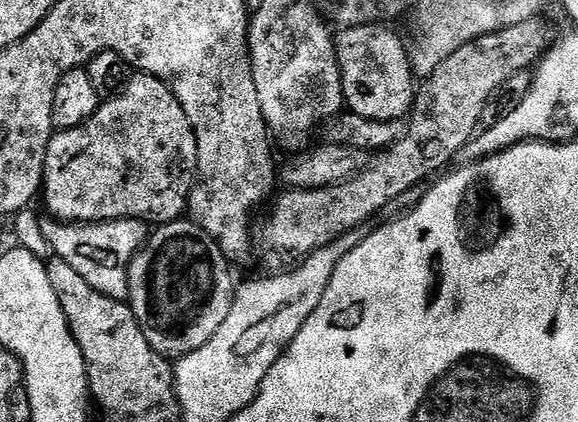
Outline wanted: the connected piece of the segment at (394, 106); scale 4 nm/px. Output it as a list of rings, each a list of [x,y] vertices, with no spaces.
[[[386,24],[358,25],[352,29],[344,28],[343,33],[334,38],[335,54],[339,60],[339,70],[343,76],[343,100],[346,108],[357,115],[365,115],[365,119],[378,121],[399,121],[411,112],[411,104],[415,101],[417,78],[411,72],[411,59],[408,46]]]

